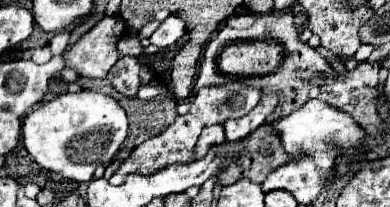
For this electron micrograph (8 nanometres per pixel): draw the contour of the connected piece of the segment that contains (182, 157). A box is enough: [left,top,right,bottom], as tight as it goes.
[111,84,261,184]

